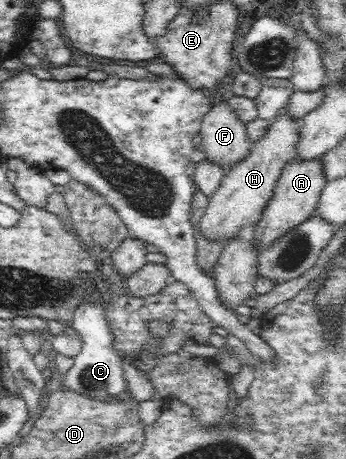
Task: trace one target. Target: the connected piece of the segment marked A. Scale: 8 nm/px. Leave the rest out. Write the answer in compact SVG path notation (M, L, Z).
M294 158L284 166L278 178L274 196L270 199L268 206L264 208L260 221L255 224L252 242L260 248L260 251L314 214L326 182L321 158L309 160Z

